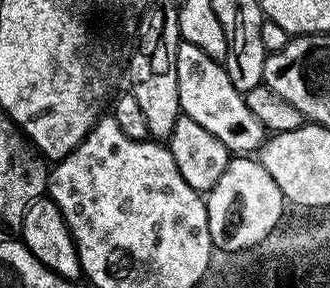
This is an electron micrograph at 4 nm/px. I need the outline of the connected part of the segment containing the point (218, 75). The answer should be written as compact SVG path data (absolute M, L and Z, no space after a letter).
M185 42L179 45L176 54L176 79L179 82L181 115L192 118L192 122L200 122L200 126L204 126L204 130L208 130L214 137L219 138L220 142L223 142L226 148L233 153L250 154L262 147L263 140L268 136L266 128L252 114L252 110L248 110L245 95L238 92L236 86L232 86L232 78L226 73L225 67L208 54L204 54L204 50L200 50L200 46L192 46Z

